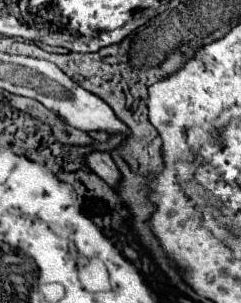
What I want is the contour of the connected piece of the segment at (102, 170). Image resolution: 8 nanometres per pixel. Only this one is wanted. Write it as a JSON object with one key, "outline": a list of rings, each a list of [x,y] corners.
{"outline":[[[95,151],[95,153],[87,155],[87,165],[89,165],[91,171],[97,173],[107,185],[115,187],[117,183],[121,183],[121,173],[119,173],[119,169],[117,169],[117,165],[115,165],[115,161],[111,159],[109,153],[99,153],[99,151]]]}

